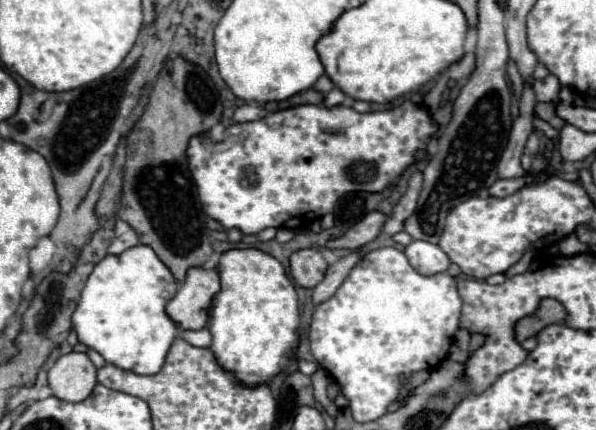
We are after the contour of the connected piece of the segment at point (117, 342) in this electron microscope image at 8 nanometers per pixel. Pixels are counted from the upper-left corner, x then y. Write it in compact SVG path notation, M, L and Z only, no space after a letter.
M145 244L129 248L121 256L105 256L93 268L81 292L81 300L73 312L73 328L79 336L79 342L97 350L105 358L105 362L113 366L131 370L135 374L157 374L173 340L179 336L179 326L165 312L165 304L173 296L173 290L169 290L169 282L175 282L171 270Z

